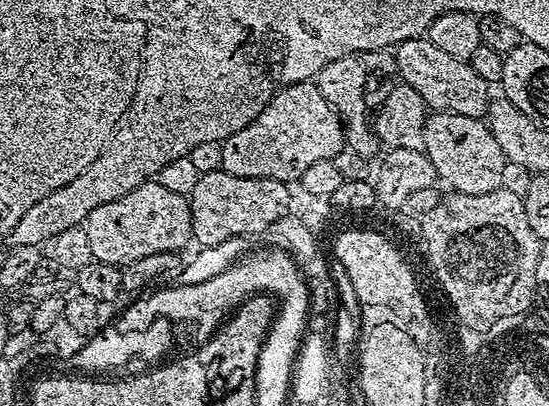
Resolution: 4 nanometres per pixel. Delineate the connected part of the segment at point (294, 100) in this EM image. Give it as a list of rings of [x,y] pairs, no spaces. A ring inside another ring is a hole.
[[[316,81],[296,82],[290,86],[282,86],[272,100],[263,108],[263,112],[259,112],[259,116],[255,120],[251,120],[251,124],[247,124],[247,128],[239,128],[239,132],[232,134],[230,138],[226,138],[221,143],[223,148],[223,164],[221,169],[226,170],[231,176],[247,176],[248,178],[270,178],[271,180],[279,180],[286,184],[296,183],[303,176],[303,172],[307,172],[307,168],[311,168],[311,164],[319,164],[319,160],[331,160],[341,150],[346,149],[345,144],[345,128],[341,124],[341,117],[334,112],[331,104],[327,104],[327,100],[323,100],[323,92],[319,92]]]

